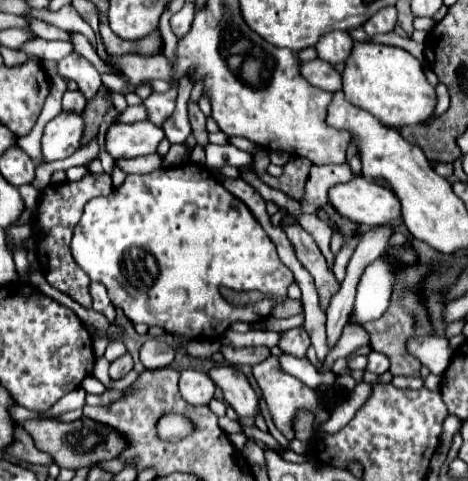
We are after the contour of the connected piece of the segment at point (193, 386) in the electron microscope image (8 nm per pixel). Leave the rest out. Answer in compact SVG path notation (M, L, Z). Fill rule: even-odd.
M180 371L180 393L192 405L206 405L214 397L214 383L204 371Z

